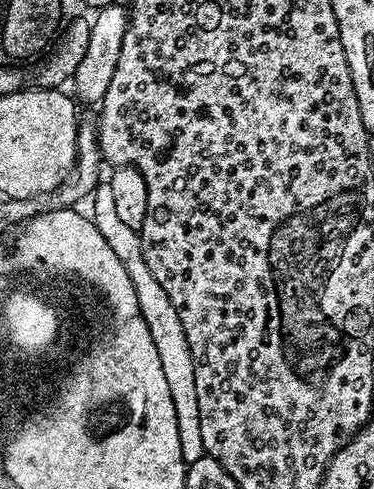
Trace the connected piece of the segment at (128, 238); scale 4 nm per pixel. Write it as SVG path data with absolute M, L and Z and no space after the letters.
M107 180L90 195L90 217L92 223L102 232L106 244L122 260L126 272L130 272L130 284L134 284L134 292L138 298L138 308L146 328L150 328L150 337L154 340L154 349L158 352L158 360L162 360L162 373L166 375L166 384L170 387L170 400L174 400L174 416L178 416L178 440L182 444L182 456L185 463L205 457L202 444L202 420L198 420L198 388L194 384L194 360L190 356L190 344L186 344L186 332L182 332L182 320L178 320L178 312L174 312L174 304L170 304L170 296L166 296L166 288L154 280L150 268L146 268L146 260L142 256L140 231L129 228L118 217L118 207L114 205L114 196L110 193Z

